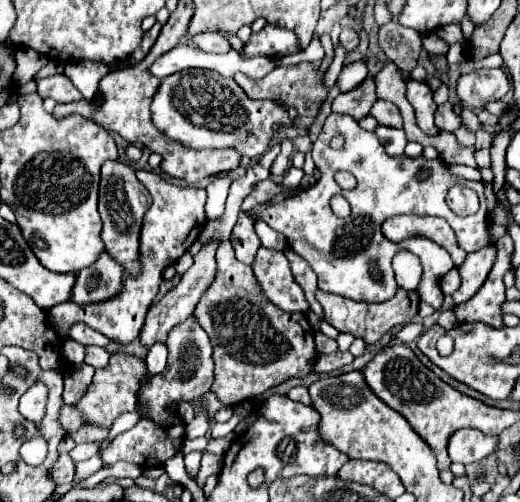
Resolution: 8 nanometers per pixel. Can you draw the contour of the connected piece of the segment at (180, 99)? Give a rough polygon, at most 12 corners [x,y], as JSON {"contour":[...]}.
{"contour":[[202,69],[162,79],[156,129],[188,149],[268,149],[274,101]]}

